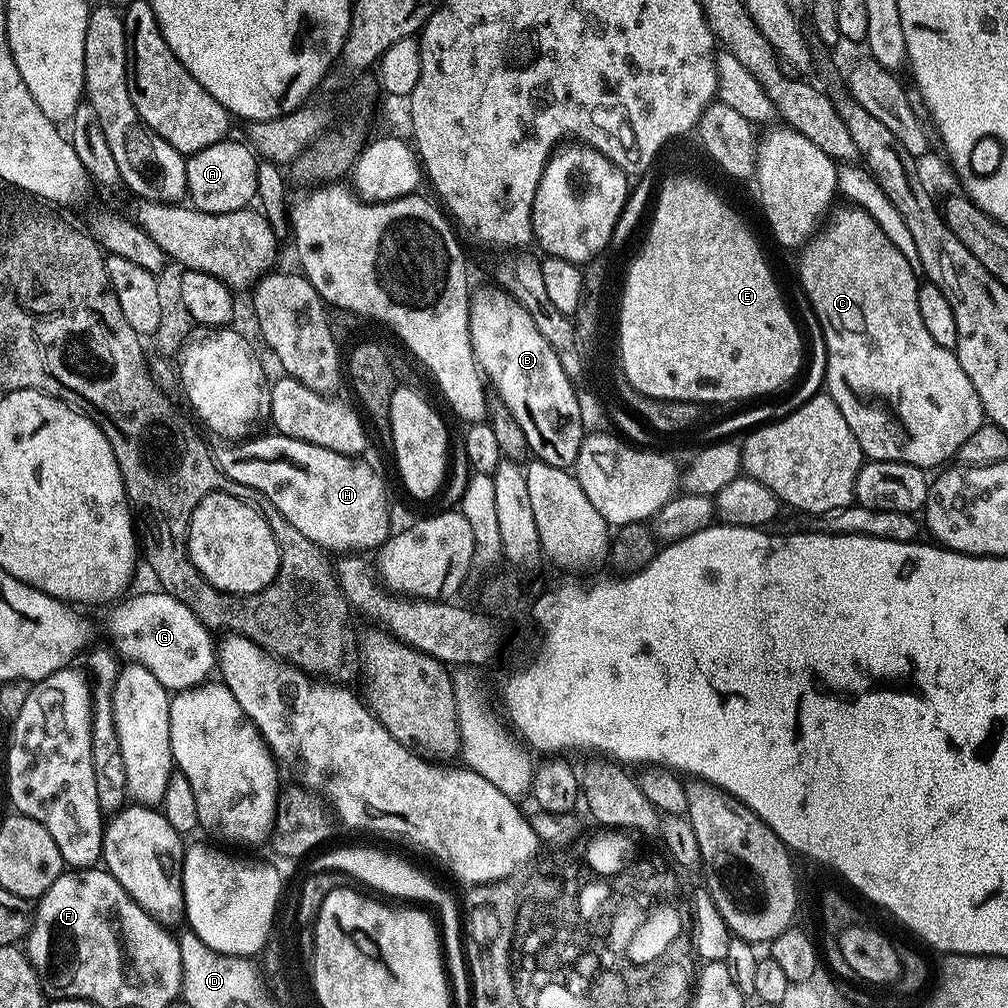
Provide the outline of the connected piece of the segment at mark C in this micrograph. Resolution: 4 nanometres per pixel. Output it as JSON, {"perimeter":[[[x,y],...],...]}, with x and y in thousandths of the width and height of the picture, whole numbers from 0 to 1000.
{"perimeter":[[[850,204],[841,205],[843,206],[831,207],[822,216],[821,223],[817,227],[814,225],[797,243],[796,249],[793,251],[793,253],[795,252],[794,282],[798,285],[795,287],[797,293],[801,294],[803,301],[806,302],[808,312],[813,321],[815,334],[818,337],[818,347],[821,354],[821,364],[817,373],[820,392],[825,394],[831,407],[835,407],[835,415],[839,415],[839,423],[843,423],[851,442],[857,447],[861,456],[890,456],[896,460],[906,460],[908,464],[924,466],[924,464],[930,463],[929,465],[932,465],[934,462],[939,461],[943,457],[940,455],[951,449],[958,435],[962,435],[962,431],[966,431],[966,427],[970,427],[970,423],[977,420],[976,404],[970,395],[970,387],[966,387],[966,379],[962,379],[962,375],[958,375],[958,367],[954,367],[947,348],[938,343],[931,343],[931,339],[927,339],[923,327],[919,327],[919,322],[915,319],[915,311],[911,309],[913,282],[911,277],[909,278],[910,267],[905,266],[903,260],[899,260],[899,256],[895,256],[895,248],[891,248],[891,244],[887,244],[887,240],[883,240],[883,236],[875,228],[875,224],[867,218],[860,207]]]}

